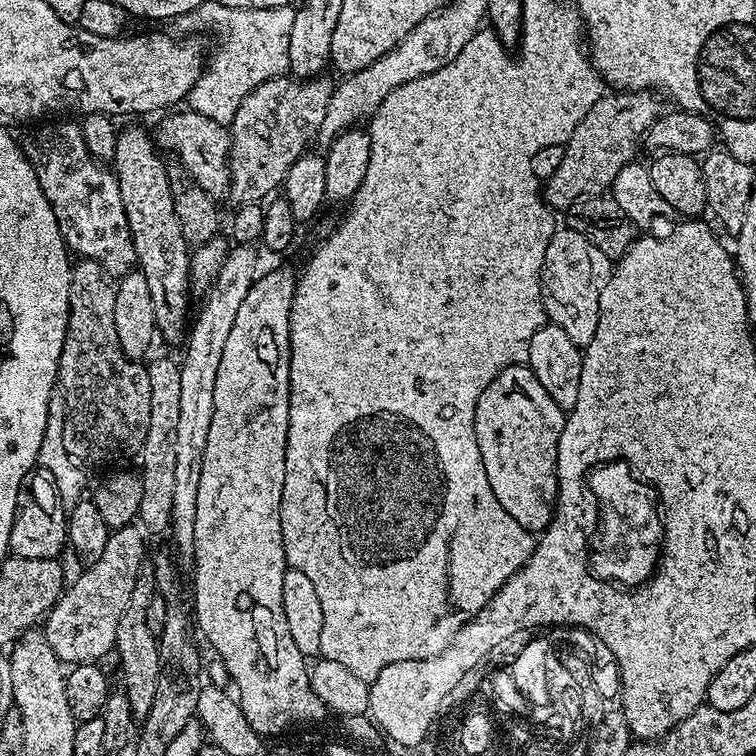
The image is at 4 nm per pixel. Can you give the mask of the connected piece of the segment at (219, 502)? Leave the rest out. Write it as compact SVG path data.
M272 268L268 273L257 275L255 282L250 286L250 290L246 294L246 298L242 298L242 306L238 306L238 315L234 318L234 326L230 330L230 335L226 337L226 346L222 350L222 362L218 362L218 378L214 381L214 418L210 418L210 432L206 434L206 452L202 458L202 478L198 481L198 518L194 522L194 573L196 572L196 616L194 612L194 620L200 623L200 632L208 639L208 644L224 659L224 668L228 671L230 679L236 683L238 693L238 701L241 706L242 714L246 716L247 722L257 732L261 738L267 736L276 736L279 732L284 732L287 728L292 728L295 724L312 724L315 720L320 720L326 716L324 704L319 700L314 690L309 688L309 665L306 663L306 657L298 650L298 646L294 646L294 638L290 638L290 630L286 630L286 616L282 610L282 578L284 577L284 569L286 561L284 558L284 543L282 542L282 526L280 525L280 503L282 502L282 482L286 478L286 434L288 433L288 415L290 414L290 398L288 391L290 390L290 306L294 298L294 290L298 276L294 271L288 268Z

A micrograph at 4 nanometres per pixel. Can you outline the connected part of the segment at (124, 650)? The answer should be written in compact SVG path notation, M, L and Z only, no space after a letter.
M146 566L138 574L138 582L134 582L134 590L130 593L130 602L122 619L118 621L118 634L114 656L120 659L120 680L125 698L130 702L133 721L142 722L146 714L150 714L150 705L154 702L154 689L158 683L160 669L160 646L158 637L150 634L146 626L146 609L150 607L150 598L157 596L156 579L151 567Z

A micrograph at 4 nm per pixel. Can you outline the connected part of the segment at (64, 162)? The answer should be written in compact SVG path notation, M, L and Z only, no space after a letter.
M68 118L57 120L60 120L57 124L37 123L35 125L37 128L25 140L22 140L23 154L38 178L38 186L42 186L42 194L46 194L46 202L50 202L50 210L54 210L58 230L62 234L64 245L68 248L69 253L92 260L100 265L109 277L119 278L125 272L133 271L137 267L137 263L134 242L130 234L130 222L126 222L126 210L122 210L122 194L118 190L115 171L97 163L89 155L79 123L71 124L68 121L71 119Z

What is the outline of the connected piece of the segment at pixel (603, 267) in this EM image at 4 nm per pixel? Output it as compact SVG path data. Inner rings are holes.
M566 226L557 227L546 246L546 258L540 271L540 297L544 303L544 314L580 349L591 342L594 330L598 328L598 298L613 267L613 261L602 254L602 250L598 250L590 238L582 238L578 230L570 230Z

